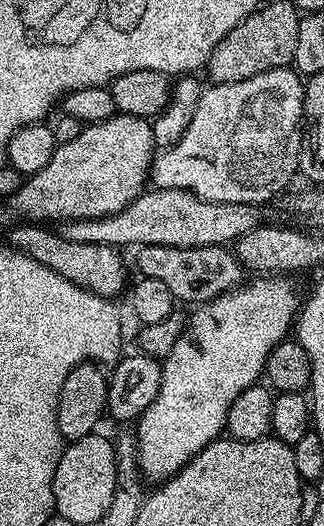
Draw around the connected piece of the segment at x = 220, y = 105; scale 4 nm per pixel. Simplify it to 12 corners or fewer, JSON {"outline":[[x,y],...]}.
{"outline":[[303,75],[205,87],[149,181],[266,204],[304,145]]}

